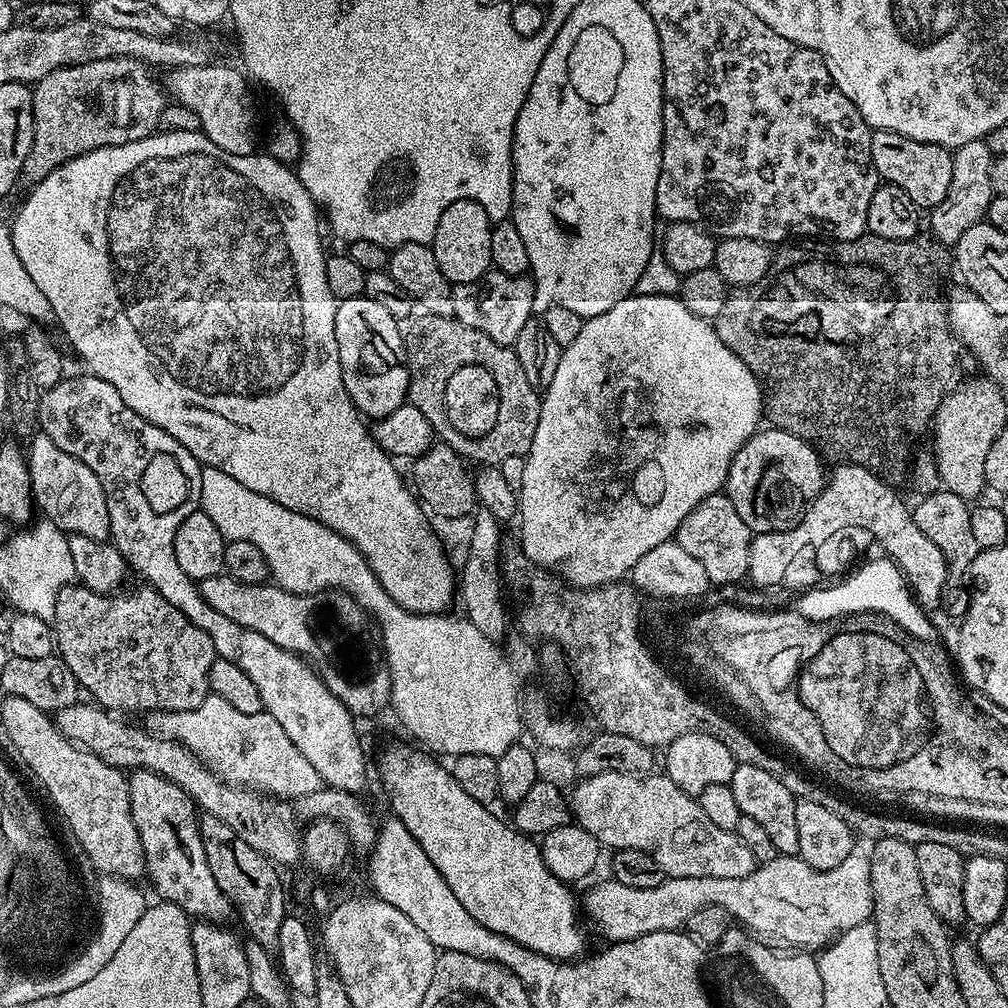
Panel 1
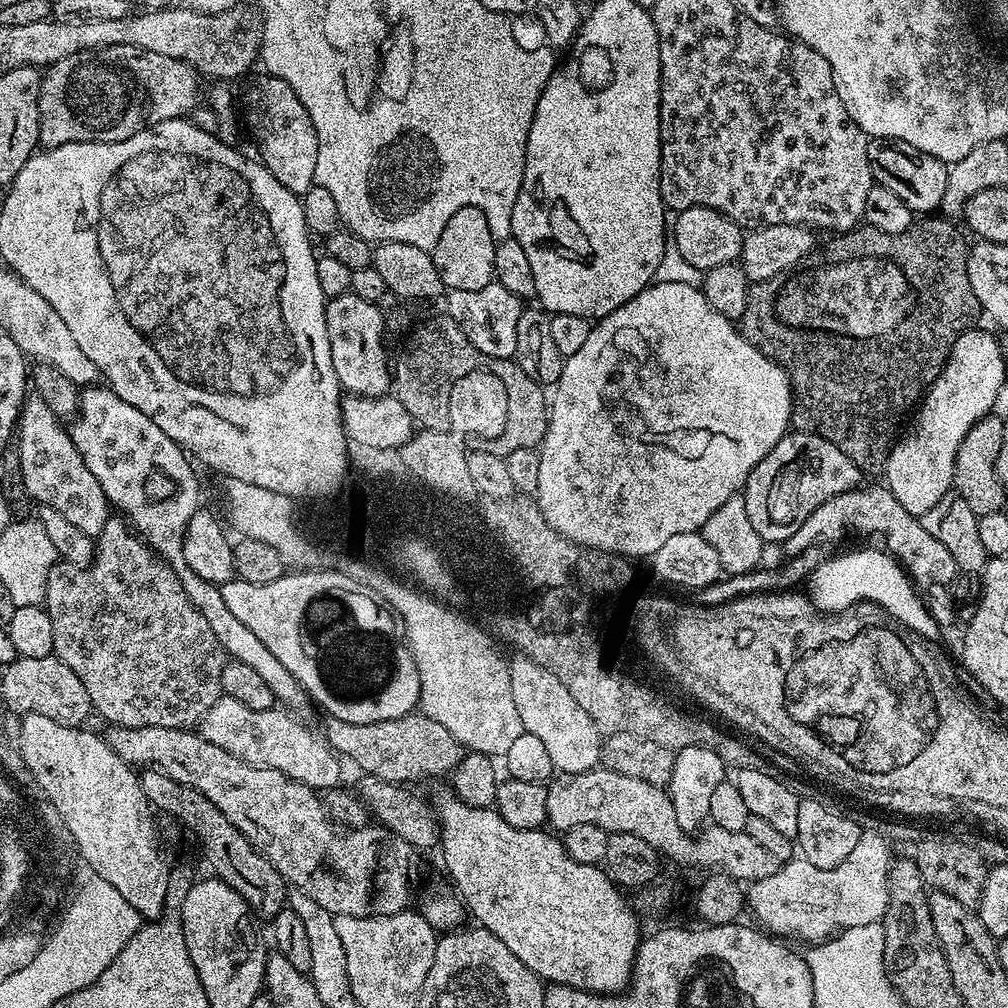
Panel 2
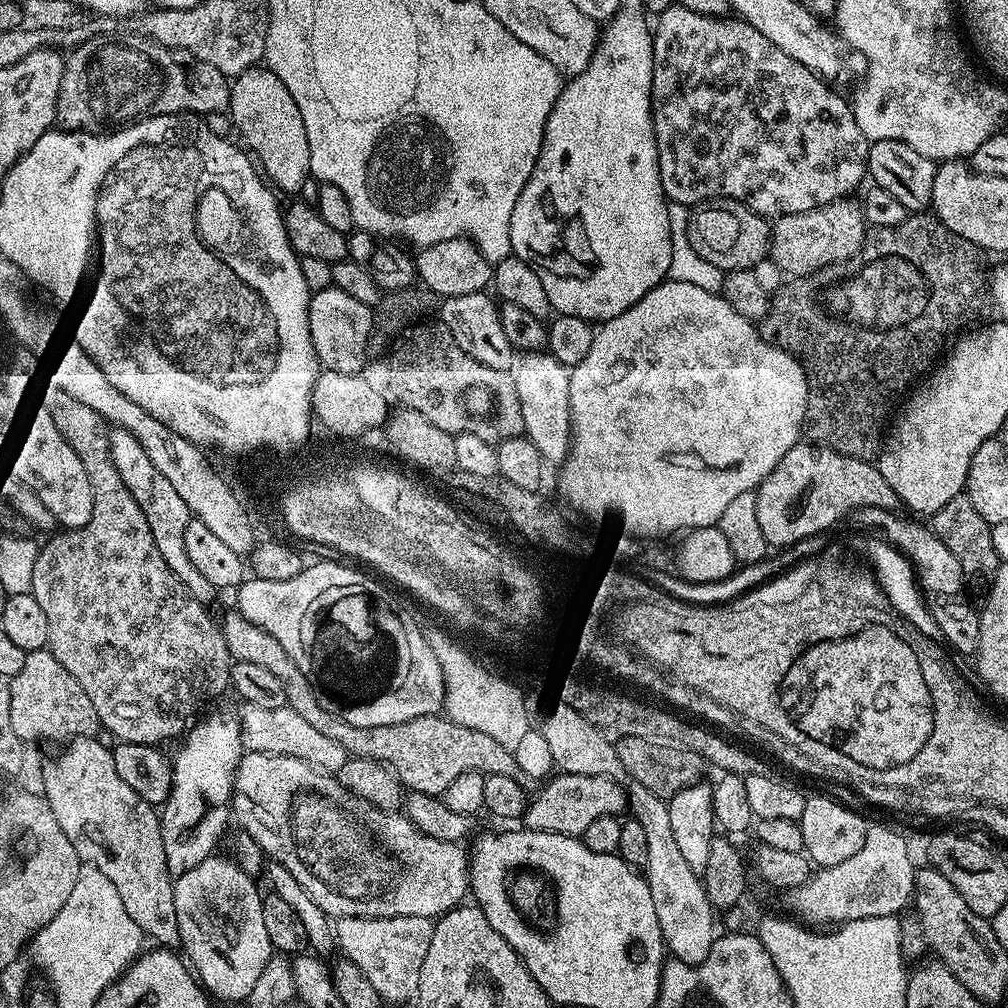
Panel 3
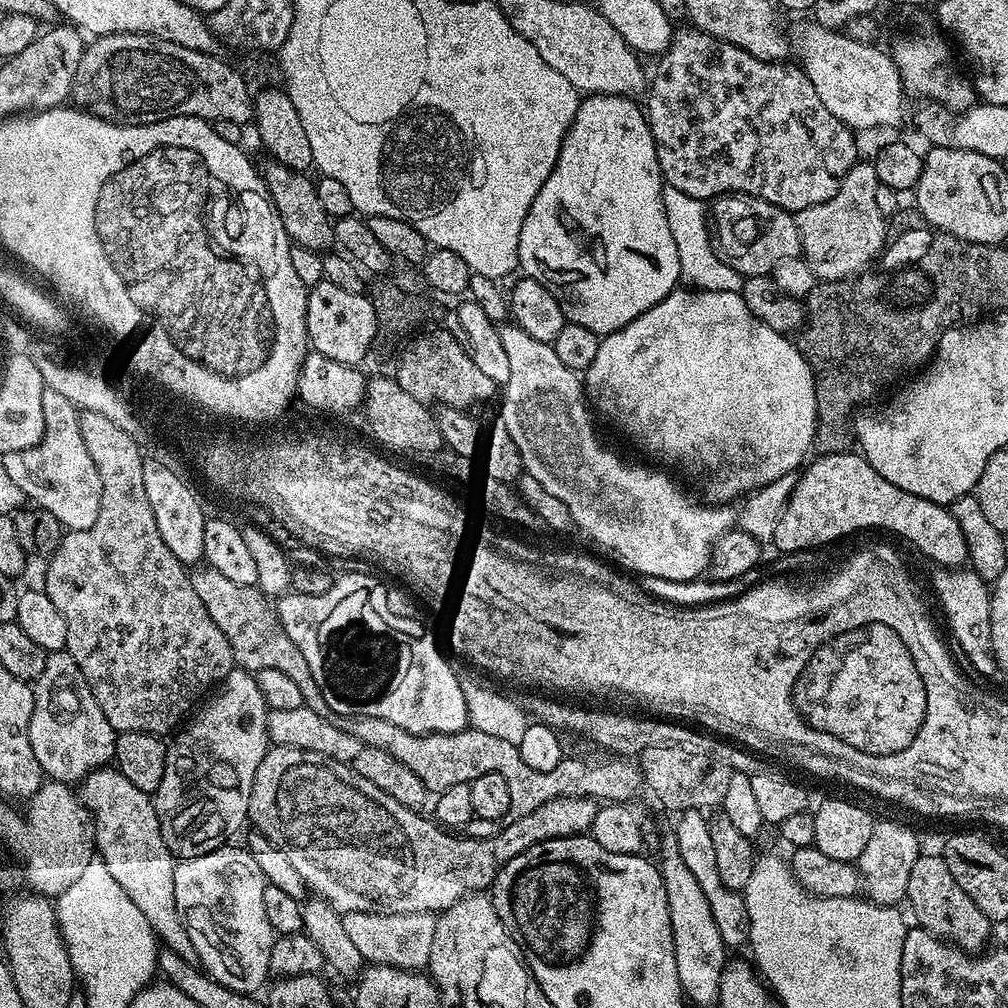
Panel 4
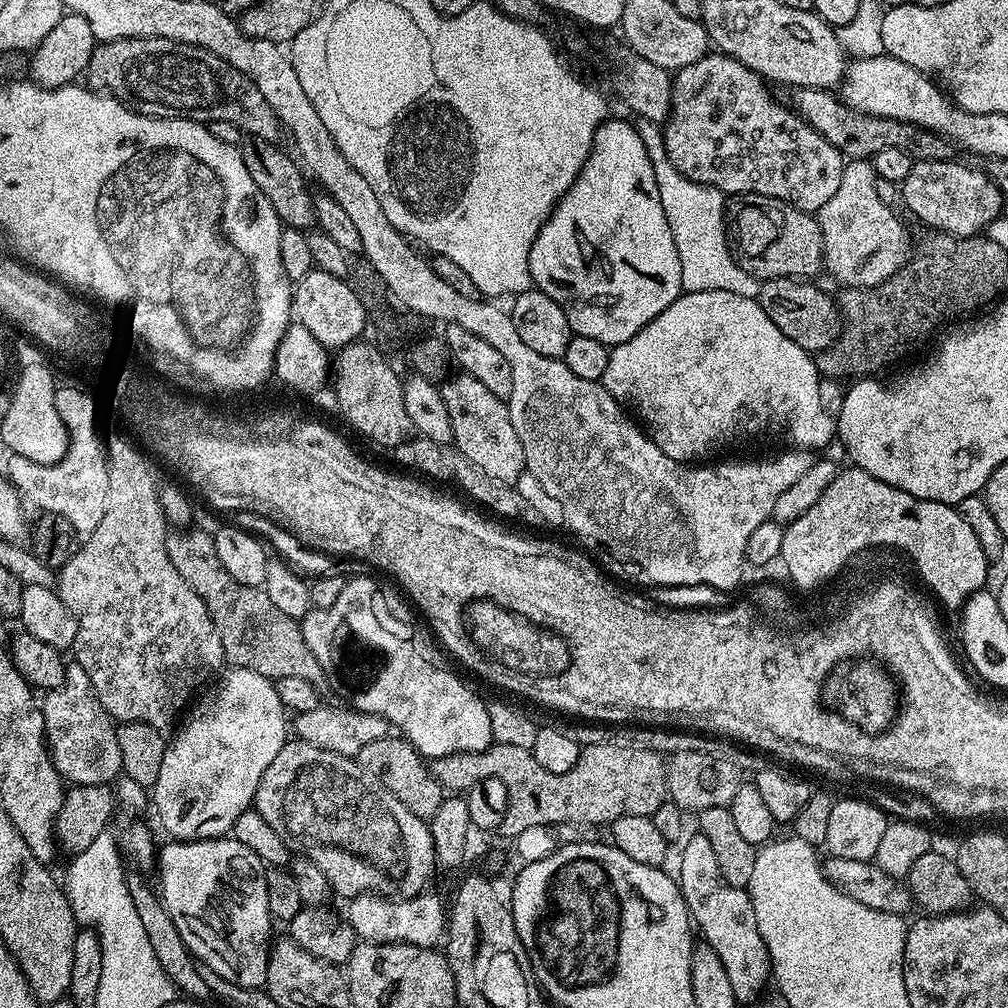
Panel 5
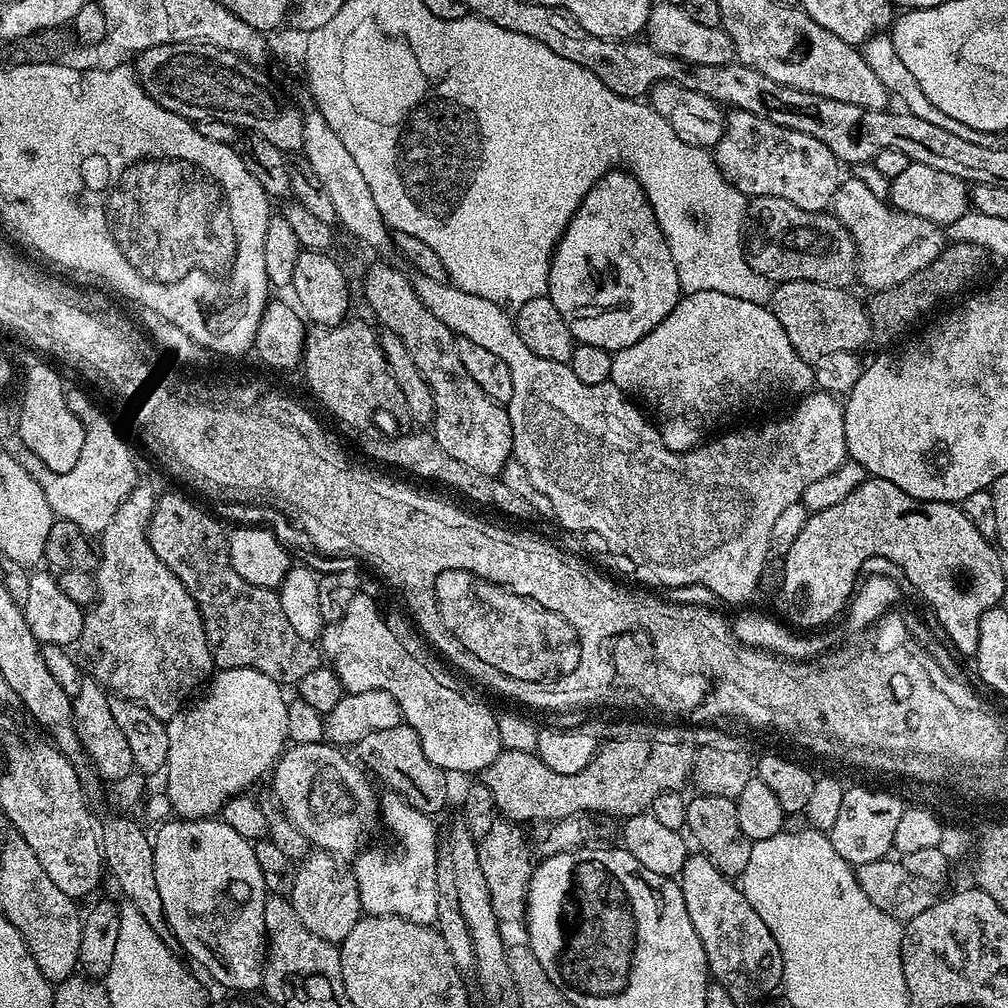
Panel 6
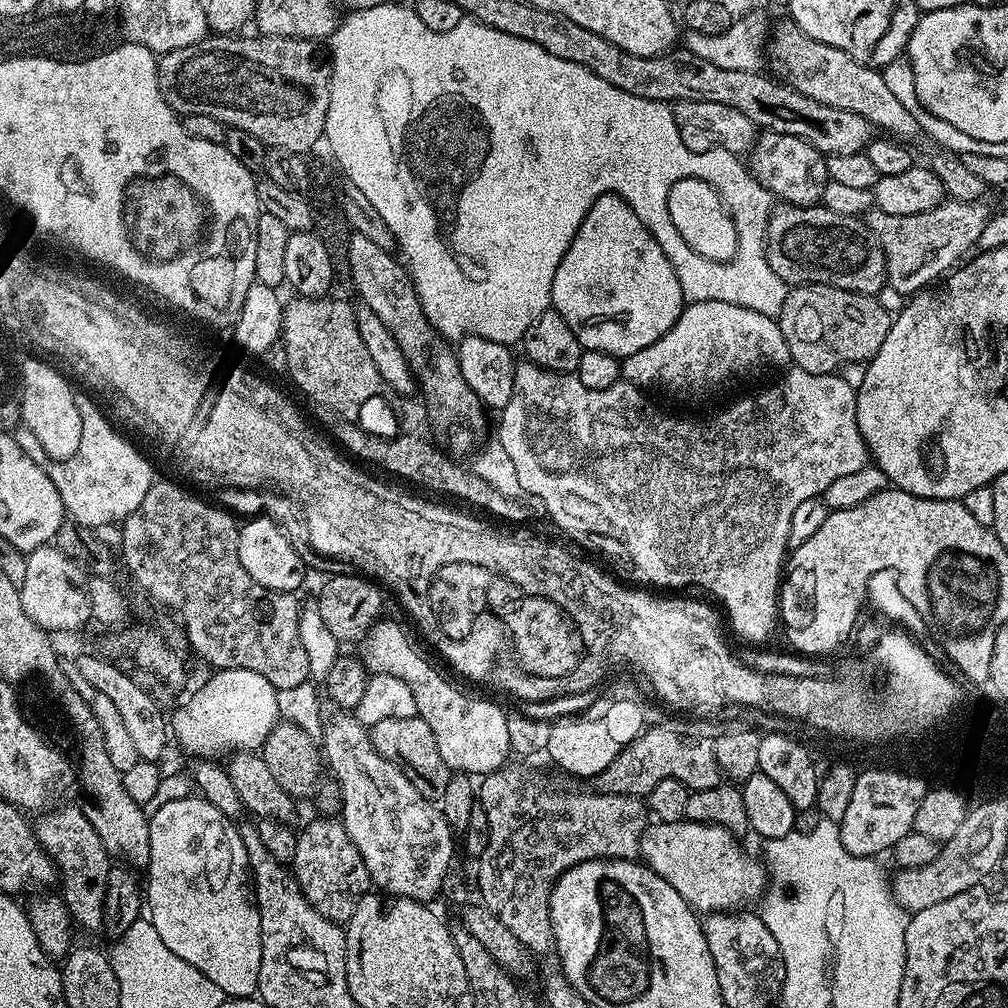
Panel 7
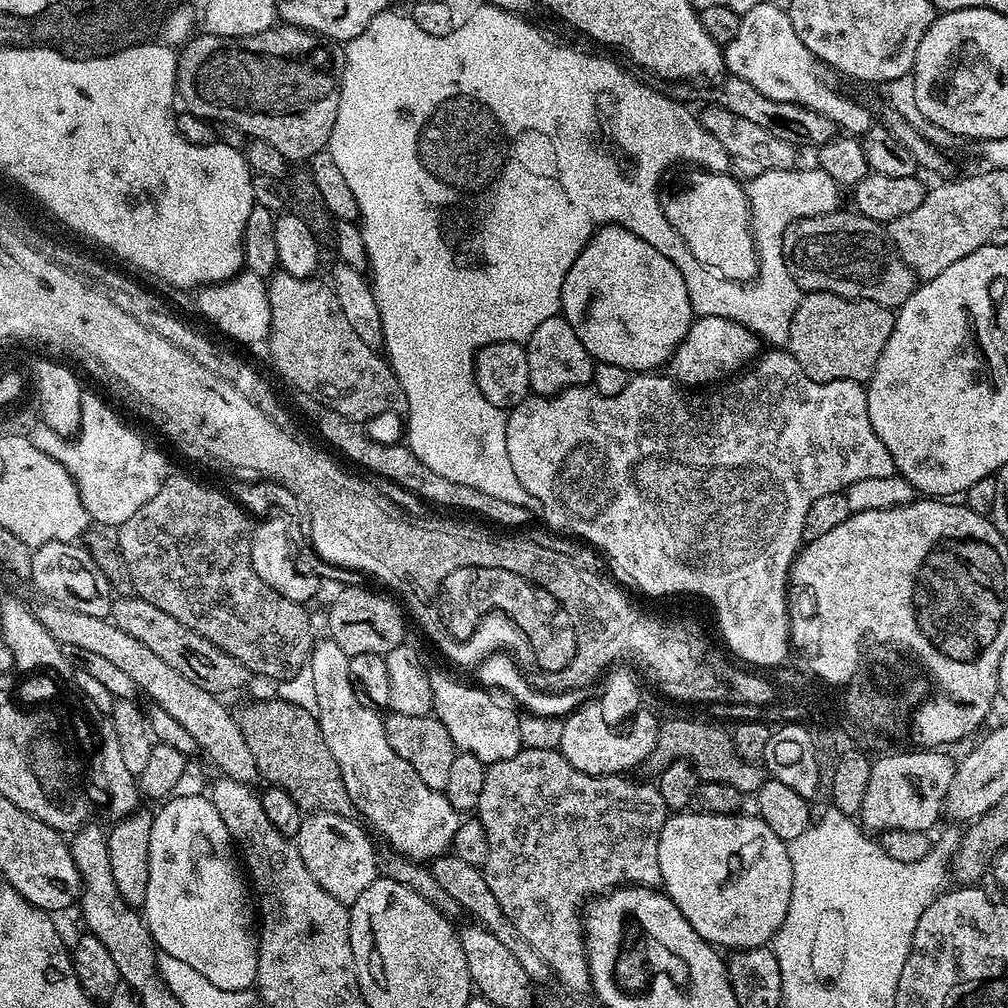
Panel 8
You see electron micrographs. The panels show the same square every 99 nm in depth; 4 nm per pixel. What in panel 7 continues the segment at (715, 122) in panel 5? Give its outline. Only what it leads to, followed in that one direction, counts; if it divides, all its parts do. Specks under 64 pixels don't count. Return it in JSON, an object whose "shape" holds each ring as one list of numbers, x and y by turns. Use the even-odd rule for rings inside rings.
{"shape":[[765,131,752,145,750,153,752,177,777,201,794,204,797,208,810,208,821,203,824,191,830,188,828,162,825,153,820,152,810,142,794,138,790,134]]}

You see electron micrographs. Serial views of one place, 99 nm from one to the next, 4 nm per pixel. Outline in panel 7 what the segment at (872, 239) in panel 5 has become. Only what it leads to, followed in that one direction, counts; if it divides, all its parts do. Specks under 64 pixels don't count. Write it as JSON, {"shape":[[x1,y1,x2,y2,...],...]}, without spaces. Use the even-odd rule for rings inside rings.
{"shape":[[945,199,943,204,934,206,934,210,926,210,922,214,903,216,869,211,866,223,882,246,890,288,896,292,915,294,921,291,923,282,951,273,973,251,971,248,979,245,980,235,990,215,986,205,979,200,967,204]]}

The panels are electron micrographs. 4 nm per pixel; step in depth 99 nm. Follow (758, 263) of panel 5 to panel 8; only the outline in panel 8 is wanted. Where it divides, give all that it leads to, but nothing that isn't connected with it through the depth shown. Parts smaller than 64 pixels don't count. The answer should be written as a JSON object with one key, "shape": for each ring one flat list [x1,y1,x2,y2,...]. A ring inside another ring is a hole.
{"shape":[[837,210,835,212,824,212,821,216,807,216,801,220,794,221,786,230,782,238,782,254,786,258,786,270,790,270,790,278,794,278,794,282,798,282,801,293,829,292,830,294,845,296,847,300,873,300,875,304,881,304,883,308,899,309,900,305,906,302,906,298,910,298,910,294,916,288,918,283,916,273,910,270,910,266,906,266,902,254,898,254,898,250,892,247,885,225,880,224,877,220,866,218,855,210,849,210,849,212,844,211,845,210]]}

